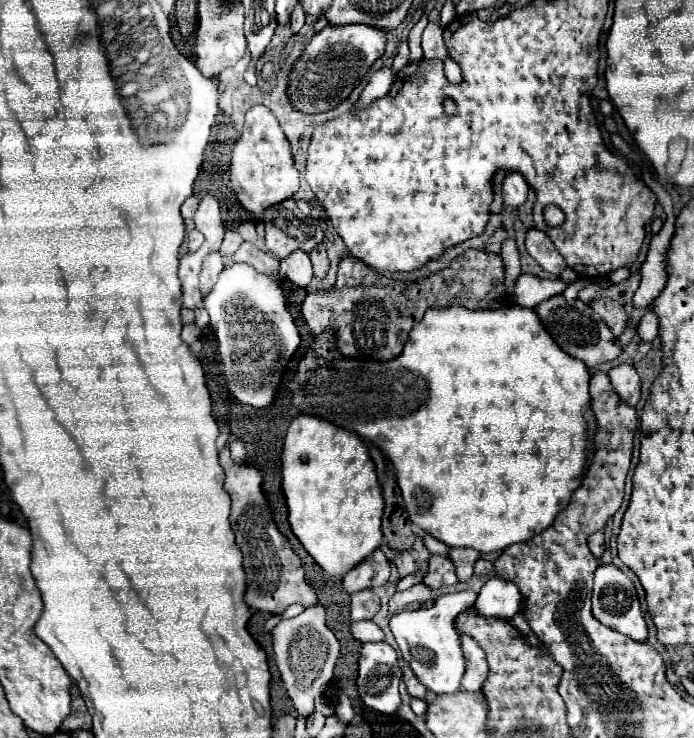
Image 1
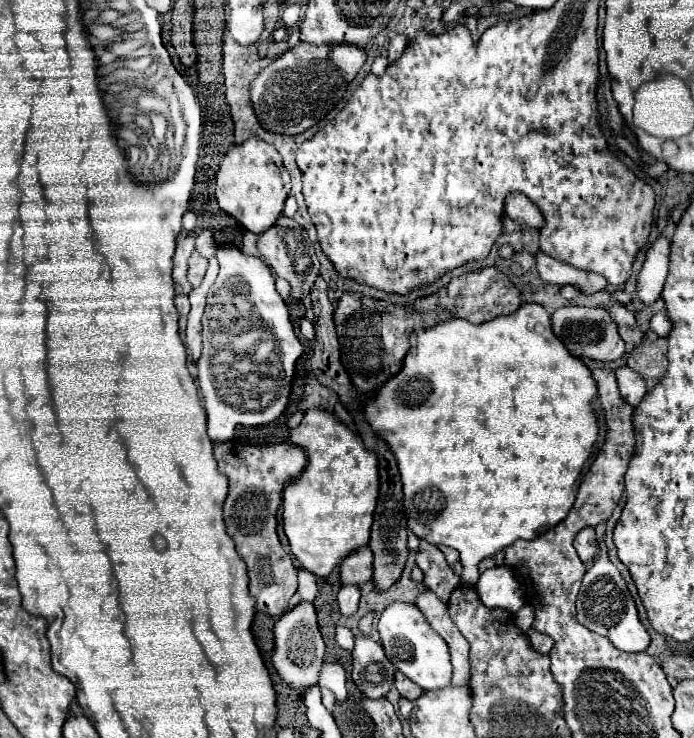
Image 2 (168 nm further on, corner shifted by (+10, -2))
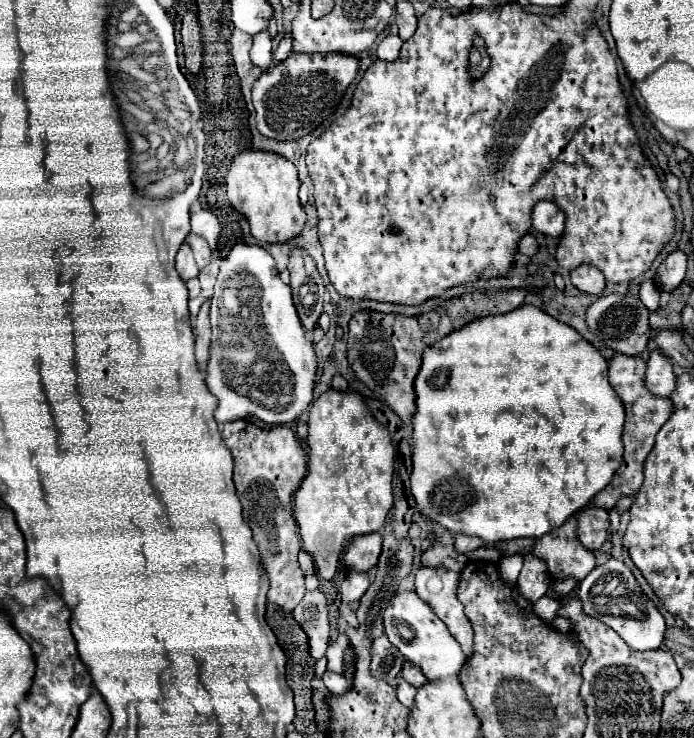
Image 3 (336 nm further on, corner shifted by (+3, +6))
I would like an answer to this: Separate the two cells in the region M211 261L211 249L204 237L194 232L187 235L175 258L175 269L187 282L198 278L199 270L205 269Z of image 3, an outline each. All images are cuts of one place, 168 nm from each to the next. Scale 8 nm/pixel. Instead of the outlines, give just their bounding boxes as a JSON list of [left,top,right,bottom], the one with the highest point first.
[[185,232,211,270],[175,242,199,282]]

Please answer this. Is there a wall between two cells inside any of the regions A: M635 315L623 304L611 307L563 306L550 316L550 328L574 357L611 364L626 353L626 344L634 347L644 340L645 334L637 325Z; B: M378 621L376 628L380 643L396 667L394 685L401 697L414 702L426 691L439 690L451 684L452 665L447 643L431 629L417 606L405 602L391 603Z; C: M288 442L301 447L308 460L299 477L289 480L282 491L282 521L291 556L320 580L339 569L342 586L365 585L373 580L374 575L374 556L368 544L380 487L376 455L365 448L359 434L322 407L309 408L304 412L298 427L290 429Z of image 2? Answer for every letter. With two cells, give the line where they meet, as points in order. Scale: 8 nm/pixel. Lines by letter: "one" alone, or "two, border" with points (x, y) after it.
A: two, border (605, 307), (606, 312), (616, 325), (616, 331), (625, 344)
B: two, border (396, 670), (402, 672), (424, 691)
C: two, border (367, 546), (351, 552), (338, 565), (339, 568)

